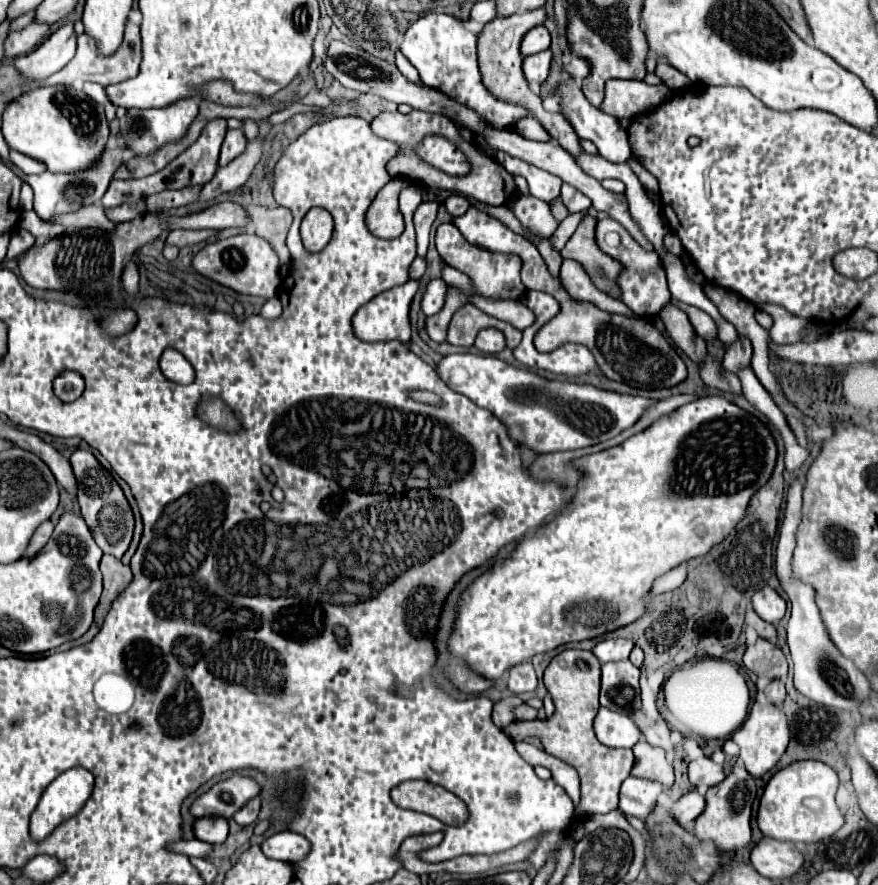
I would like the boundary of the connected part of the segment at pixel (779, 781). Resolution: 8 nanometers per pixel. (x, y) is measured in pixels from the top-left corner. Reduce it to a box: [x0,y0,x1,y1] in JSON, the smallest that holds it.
[758,761,844,843]

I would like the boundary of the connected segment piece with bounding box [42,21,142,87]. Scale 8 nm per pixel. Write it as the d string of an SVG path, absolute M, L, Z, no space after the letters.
M128 21L126 25L126 33L124 33L124 43L118 49L118 53L114 57L98 57L94 53L94 41L90 41L90 37L80 35L78 37L78 49L74 59L58 73L54 73L52 77L48 77L42 85L72 85L72 83L84 83L84 81L94 81L100 83L102 87L108 87L112 83L120 83L126 79L132 79L139 73L140 63L142 60L142 43L140 36L140 27L134 25L132 21Z

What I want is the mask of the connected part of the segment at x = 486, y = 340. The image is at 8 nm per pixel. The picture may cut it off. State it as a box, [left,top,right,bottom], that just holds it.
[474,329,504,353]

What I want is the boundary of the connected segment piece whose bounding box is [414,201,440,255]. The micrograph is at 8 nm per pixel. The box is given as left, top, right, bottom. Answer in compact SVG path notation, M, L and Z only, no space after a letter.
M424 201L420 209L414 215L414 225L416 225L416 237L418 237L418 255L427 255L430 242L430 229L432 223L436 221L438 215L438 201Z

